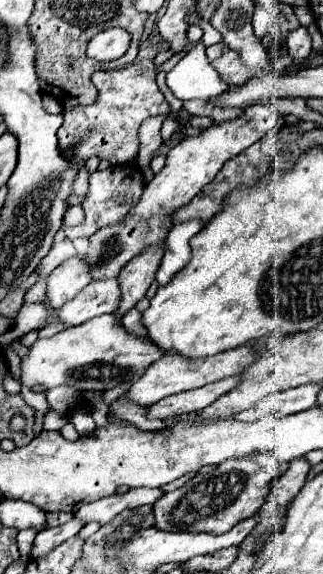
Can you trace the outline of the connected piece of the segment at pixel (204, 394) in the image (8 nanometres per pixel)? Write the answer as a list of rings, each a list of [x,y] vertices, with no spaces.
[[[234,375],[234,377],[220,379],[216,383],[210,383],[206,387],[198,387],[198,389],[170,395],[170,397],[158,401],[156,405],[148,407],[148,417],[166,419],[166,417],[176,417],[176,415],[200,411],[200,409],[208,407],[210,403],[214,403],[220,395],[226,395],[228,391],[232,391],[238,383],[240,383],[240,375]]]

